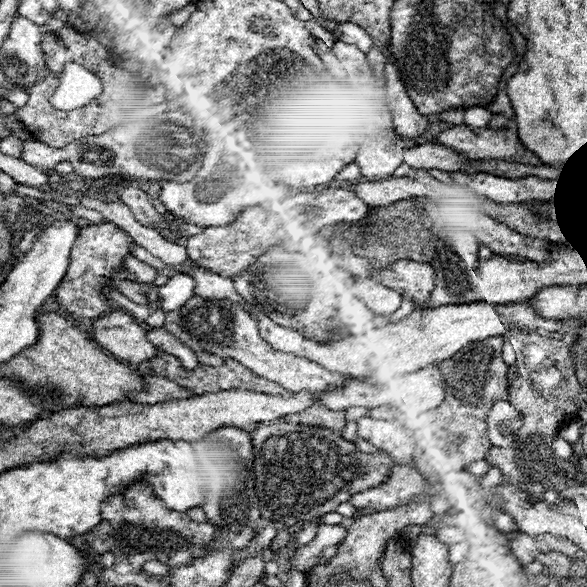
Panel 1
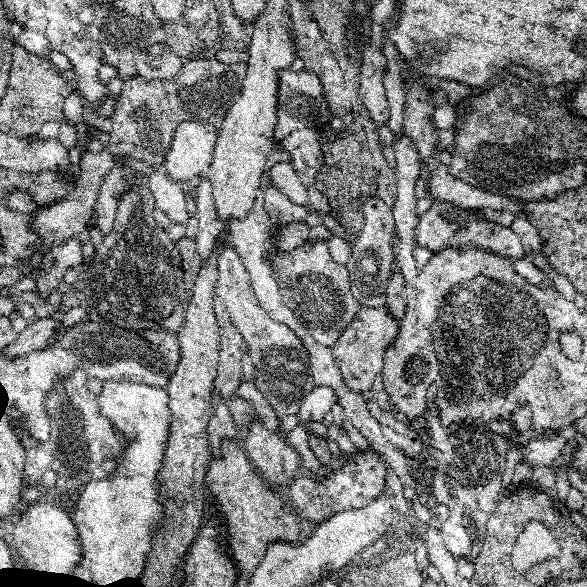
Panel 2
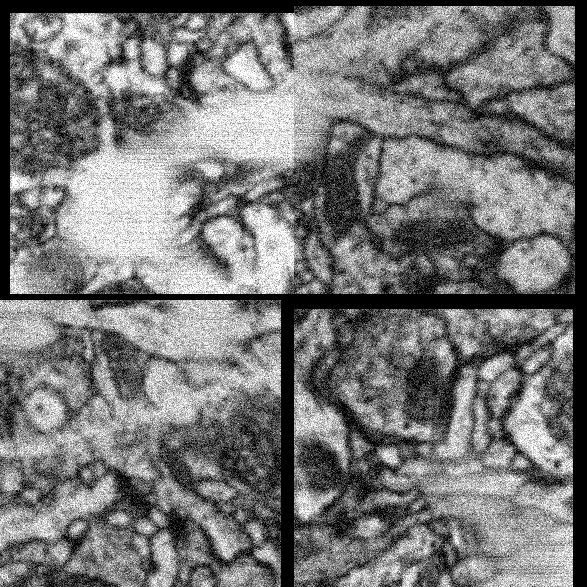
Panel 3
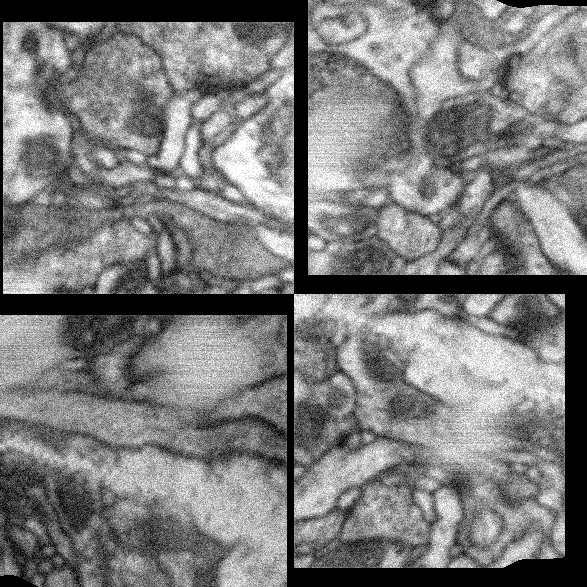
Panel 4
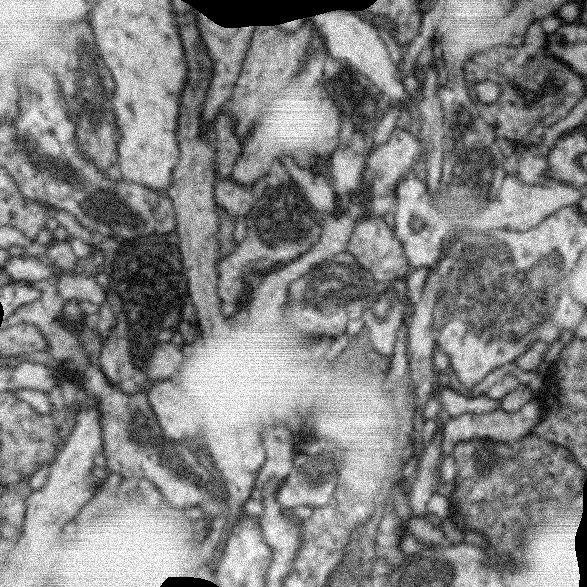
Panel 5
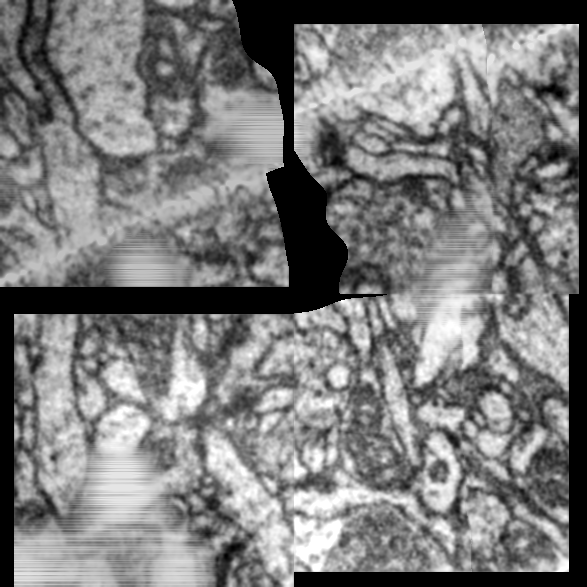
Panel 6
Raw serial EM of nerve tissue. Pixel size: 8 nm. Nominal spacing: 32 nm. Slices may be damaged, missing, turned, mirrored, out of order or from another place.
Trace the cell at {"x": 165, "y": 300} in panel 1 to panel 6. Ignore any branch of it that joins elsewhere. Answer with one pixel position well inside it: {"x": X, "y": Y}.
{"x": 525, "y": 448}

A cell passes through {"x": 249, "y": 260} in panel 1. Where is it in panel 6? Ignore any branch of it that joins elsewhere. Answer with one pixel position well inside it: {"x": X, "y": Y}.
{"x": 482, "y": 526}

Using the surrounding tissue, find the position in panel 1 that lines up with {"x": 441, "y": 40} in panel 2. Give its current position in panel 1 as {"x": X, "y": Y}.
{"x": 553, "y": 120}

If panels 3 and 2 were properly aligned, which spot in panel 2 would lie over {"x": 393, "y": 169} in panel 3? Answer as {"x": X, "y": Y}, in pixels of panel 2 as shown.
{"x": 134, "y": 398}

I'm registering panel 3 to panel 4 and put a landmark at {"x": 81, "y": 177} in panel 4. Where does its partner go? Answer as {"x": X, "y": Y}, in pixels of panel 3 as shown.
{"x": 367, "y": 485}

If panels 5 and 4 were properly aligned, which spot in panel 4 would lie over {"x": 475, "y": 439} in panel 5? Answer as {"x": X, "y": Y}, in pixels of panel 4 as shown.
{"x": 161, "y": 136}

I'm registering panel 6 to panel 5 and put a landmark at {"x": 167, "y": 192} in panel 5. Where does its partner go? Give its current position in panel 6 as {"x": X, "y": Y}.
{"x": 103, "y": 163}

